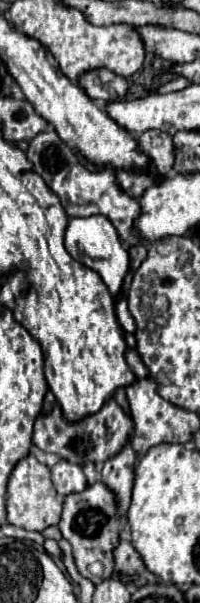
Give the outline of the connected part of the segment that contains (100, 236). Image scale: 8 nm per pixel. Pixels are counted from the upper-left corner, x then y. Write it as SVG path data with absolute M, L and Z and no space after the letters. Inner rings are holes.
M91 215L91 217L69 219L69 225L65 229L65 247L73 259L79 259L79 263L83 263L85 267L91 267L101 275L103 283L107 285L113 297L119 295L123 279L129 271L129 259L127 259L127 251L119 243L113 223L107 217Z

